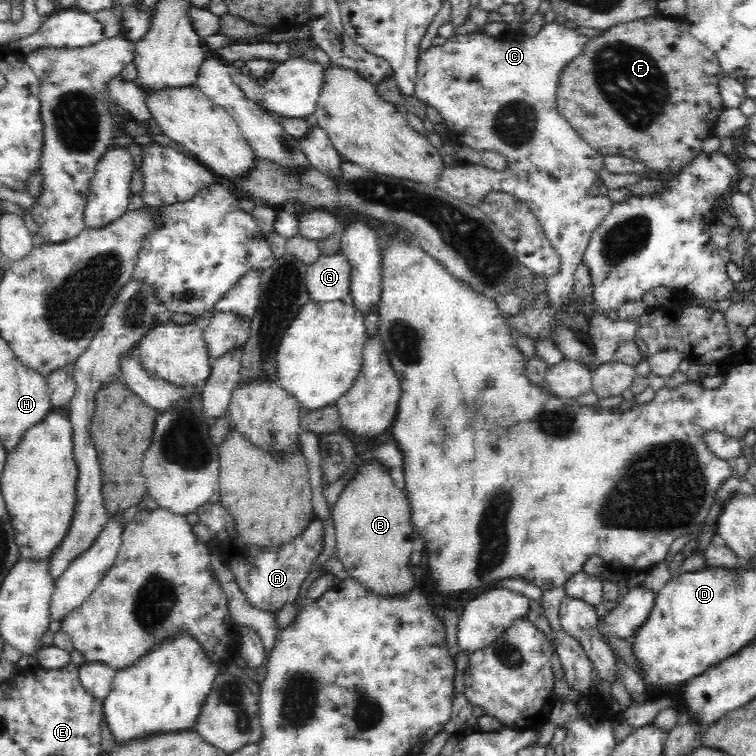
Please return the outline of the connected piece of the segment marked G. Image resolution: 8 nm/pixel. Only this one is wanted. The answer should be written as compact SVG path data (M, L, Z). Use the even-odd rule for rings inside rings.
M341 252L330 256L322 255L307 265L305 280L310 302L341 300L350 292L350 265Z

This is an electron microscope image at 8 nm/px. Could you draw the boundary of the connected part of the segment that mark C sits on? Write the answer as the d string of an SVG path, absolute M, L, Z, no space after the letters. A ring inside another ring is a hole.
M557 21L546 22L541 26L540 30L534 33L524 32L524 30L512 30L503 33L501 36L490 36L488 33L483 34L474 31L473 33L467 34L457 34L452 35L448 40L438 46L432 45L427 48L420 56L417 58L416 63L416 82L415 82L415 96L416 100L420 100L425 105L432 106L436 108L440 116L442 116L443 124L442 127L445 129L446 135L452 139L457 144L466 144L469 147L475 149L476 151L481 151L482 149L494 149L505 158L505 167L500 171L495 171L492 169L482 169L482 168L470 168L464 164L456 164L453 166L442 165L437 175L433 178L431 182L436 190L441 190L454 198L457 198L460 202L464 203L465 206L470 208L478 208L488 194L494 192L499 194L506 194L515 196L518 200L523 202L529 209L530 212L536 217L536 220L541 224L544 234L550 241L550 244L558 255L562 259L563 272L560 272L557 276L549 278L551 284L549 287L551 298L557 306L562 306L568 302L568 294L572 292L574 286L574 270L578 263L583 260L583 256L588 248L592 233L596 230L596 227L608 216L608 213L612 210L613 202L607 201L600 196L593 197L589 194L590 188L593 186L593 182L598 178L598 172L604 168L604 154L598 151L598 149L592 147L588 141L585 141L576 129L568 122L568 119L558 111L558 84L560 84L561 77L563 76L565 68L572 62L576 60L584 46L588 44L590 40L586 34L580 34L576 30L576 26L570 25L568 23L560 24Z

